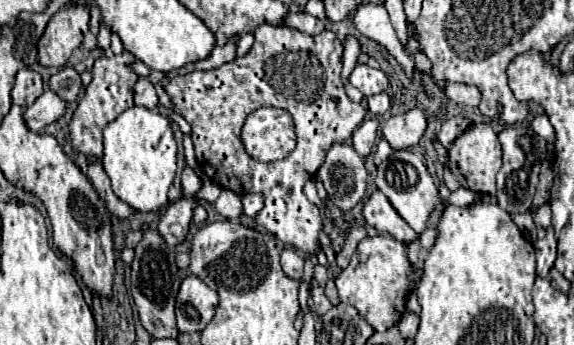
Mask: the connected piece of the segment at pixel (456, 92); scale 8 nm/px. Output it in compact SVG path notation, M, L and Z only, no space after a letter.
M446 83L442 89L444 95L448 95L448 99L452 99L458 105L466 105L466 107L478 107L482 93L478 91L478 87L470 87L470 85L456 85L456 83Z

